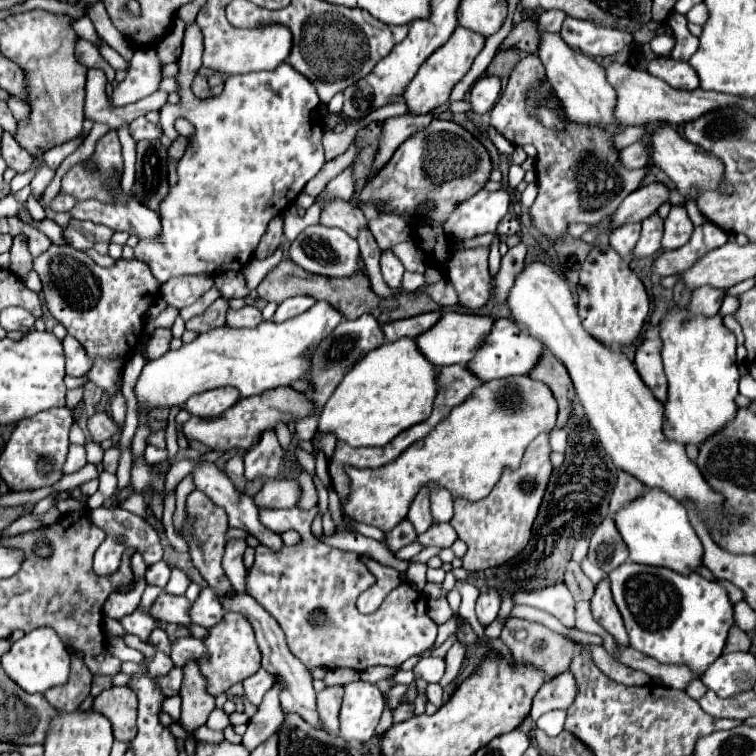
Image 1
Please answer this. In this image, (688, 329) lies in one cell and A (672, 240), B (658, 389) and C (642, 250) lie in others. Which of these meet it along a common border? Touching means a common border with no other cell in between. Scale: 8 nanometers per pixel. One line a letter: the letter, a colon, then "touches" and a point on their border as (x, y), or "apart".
A: apart
B: touches (662, 367)
C: apart

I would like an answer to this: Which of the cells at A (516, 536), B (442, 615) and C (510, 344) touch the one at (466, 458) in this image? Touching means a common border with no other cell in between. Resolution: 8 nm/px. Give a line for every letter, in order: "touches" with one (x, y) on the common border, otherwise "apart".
A: touches (502, 471)
B: apart
C: touches (506, 377)

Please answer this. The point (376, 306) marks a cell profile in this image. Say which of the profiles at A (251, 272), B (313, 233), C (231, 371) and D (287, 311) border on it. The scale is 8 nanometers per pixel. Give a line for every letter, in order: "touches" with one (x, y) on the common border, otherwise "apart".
A: touches (267, 273)
B: touches (318, 274)
C: touches (333, 307)
D: touches (298, 295)

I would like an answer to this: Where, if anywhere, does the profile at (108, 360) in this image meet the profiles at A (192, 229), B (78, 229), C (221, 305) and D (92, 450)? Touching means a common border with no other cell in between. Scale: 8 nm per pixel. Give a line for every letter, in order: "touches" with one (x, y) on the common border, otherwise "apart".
A: touches (149, 268)
B: touches (76, 248)
C: apart
D: apart

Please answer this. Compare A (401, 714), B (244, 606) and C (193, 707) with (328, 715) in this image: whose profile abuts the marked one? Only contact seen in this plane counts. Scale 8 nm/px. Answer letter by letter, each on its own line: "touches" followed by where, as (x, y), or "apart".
A: apart
B: touches (318, 713)
C: apart

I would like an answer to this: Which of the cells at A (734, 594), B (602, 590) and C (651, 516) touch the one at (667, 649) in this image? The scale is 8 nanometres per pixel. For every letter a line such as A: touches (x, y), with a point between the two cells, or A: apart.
A: touches (725, 591)
B: touches (618, 609)
C: touches (661, 566)

